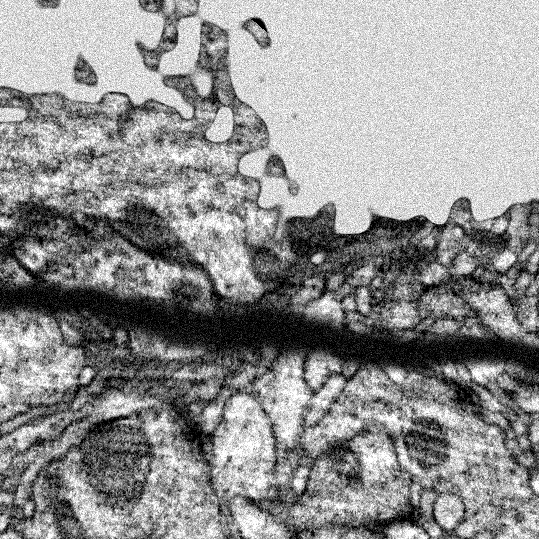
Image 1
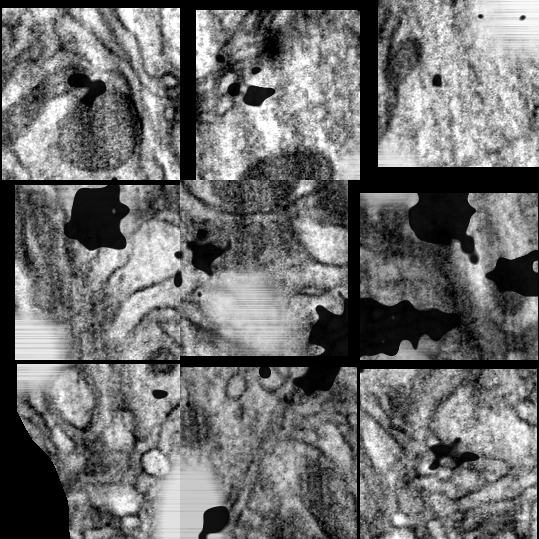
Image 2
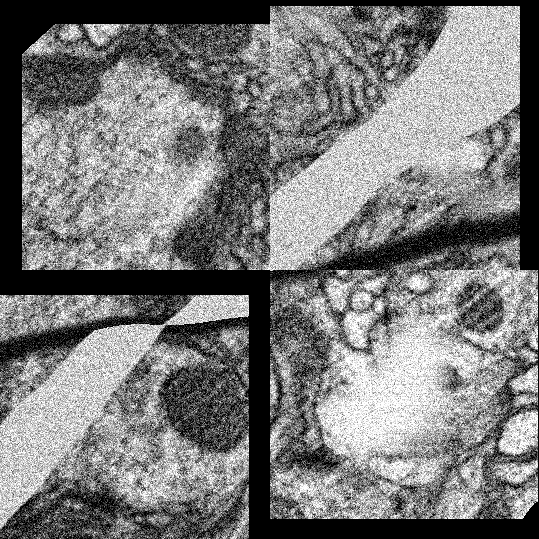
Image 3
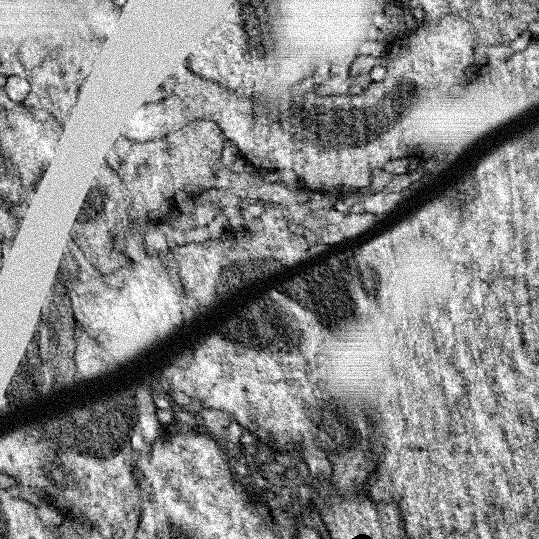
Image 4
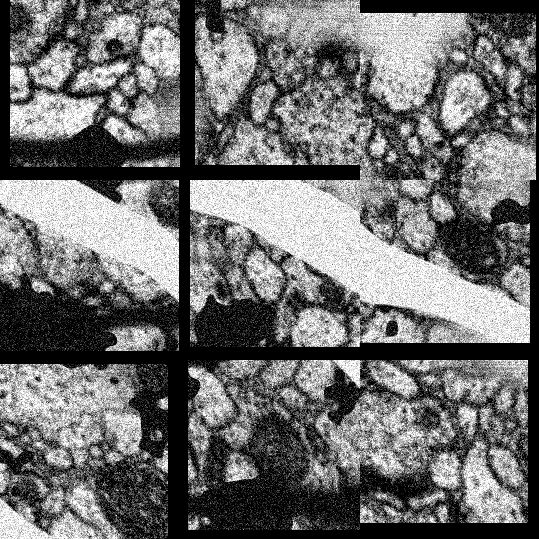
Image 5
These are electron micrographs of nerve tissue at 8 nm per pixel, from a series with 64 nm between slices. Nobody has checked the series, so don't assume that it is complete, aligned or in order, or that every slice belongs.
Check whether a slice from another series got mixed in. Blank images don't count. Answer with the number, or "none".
5

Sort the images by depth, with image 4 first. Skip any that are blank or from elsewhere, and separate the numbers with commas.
4, 2, 3, 1

